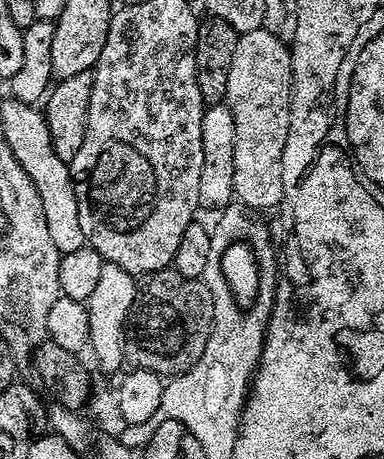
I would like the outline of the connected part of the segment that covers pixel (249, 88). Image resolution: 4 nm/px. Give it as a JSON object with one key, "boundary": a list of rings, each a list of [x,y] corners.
{"boundary":[[[263,28],[238,34],[236,52],[232,54],[232,67],[228,67],[228,91],[224,103],[232,111],[232,121],[236,123],[236,143],[232,159],[234,195],[247,210],[274,209],[283,204],[282,156],[284,143],[288,143],[290,94],[293,88],[292,59],[287,42],[276,39],[276,35]]]}

